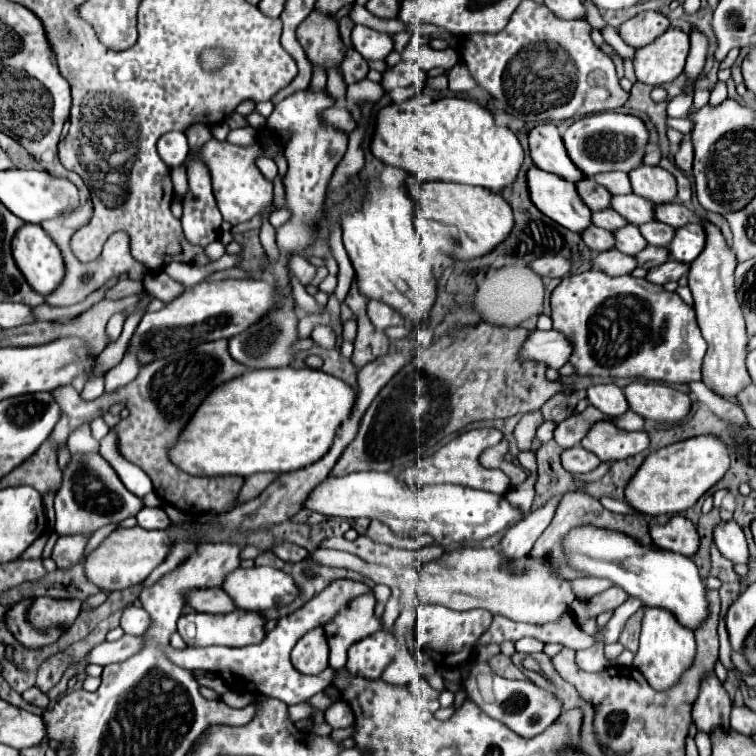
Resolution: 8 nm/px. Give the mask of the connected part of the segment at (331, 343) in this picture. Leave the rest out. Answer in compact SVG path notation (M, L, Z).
M316 327L312 331L312 341L322 347L322 349L330 349L334 351L338 347L338 335L330 329L330 327Z

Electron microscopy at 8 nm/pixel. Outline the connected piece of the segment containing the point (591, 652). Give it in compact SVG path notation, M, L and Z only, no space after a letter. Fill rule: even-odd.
M600 635L596 639L598 639L596 647L576 653L576 663L584 671L602 671L604 669L604 641Z

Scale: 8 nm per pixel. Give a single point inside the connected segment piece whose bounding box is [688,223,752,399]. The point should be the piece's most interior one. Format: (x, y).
(711, 279)

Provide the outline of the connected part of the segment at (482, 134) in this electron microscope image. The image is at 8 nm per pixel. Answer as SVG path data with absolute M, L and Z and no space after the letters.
M444 97L430 105L410 99L380 109L370 149L380 161L404 169L418 181L478 185L494 193L512 185L524 163L518 137L508 127L496 125L488 109L458 97Z

